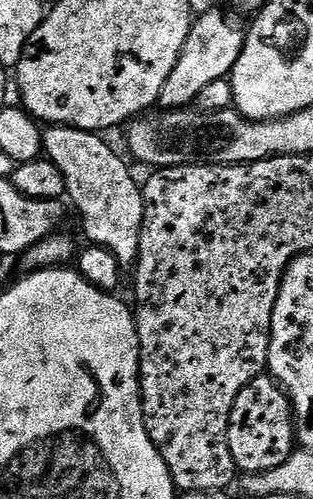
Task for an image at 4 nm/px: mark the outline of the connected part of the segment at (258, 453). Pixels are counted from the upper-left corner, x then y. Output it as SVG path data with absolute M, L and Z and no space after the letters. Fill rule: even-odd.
M270 374L258 375L241 393L229 417L229 453L233 453L236 468L243 473L262 472L281 465L296 450L295 411L286 390Z

